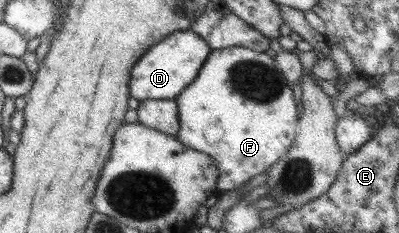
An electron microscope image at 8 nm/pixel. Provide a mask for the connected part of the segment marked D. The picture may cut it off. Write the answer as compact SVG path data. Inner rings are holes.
M191 30L169 33L166 39L147 49L146 53L132 65L128 95L138 102L154 99L173 100L186 85L194 81L210 51L208 44Z

